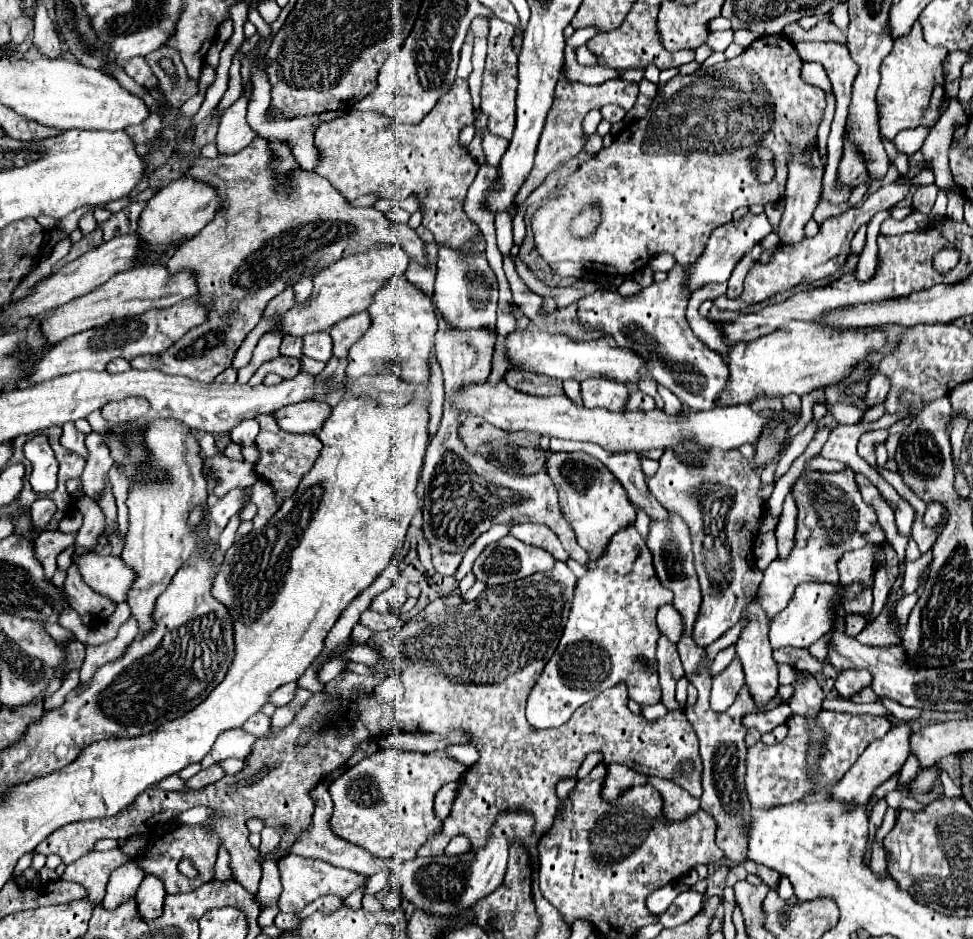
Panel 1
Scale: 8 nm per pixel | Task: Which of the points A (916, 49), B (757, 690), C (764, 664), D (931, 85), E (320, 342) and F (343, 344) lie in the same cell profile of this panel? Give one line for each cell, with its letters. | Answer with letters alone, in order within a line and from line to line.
A D
B C
E
F

